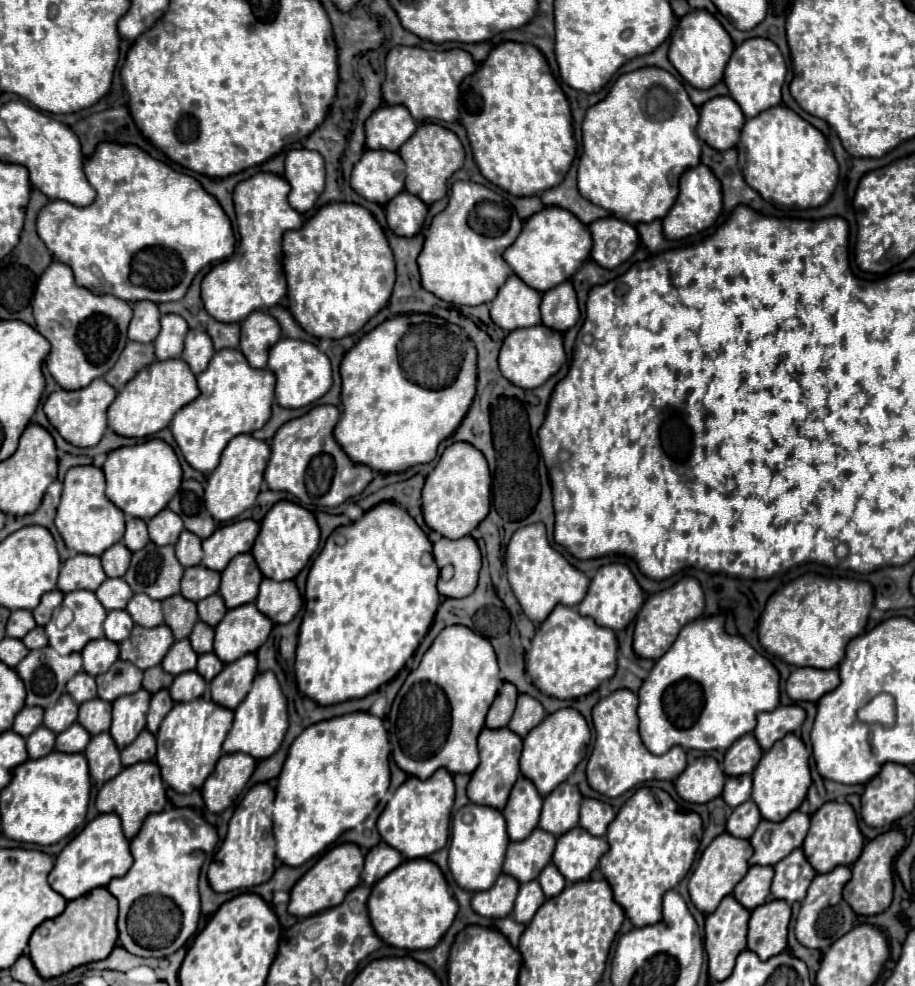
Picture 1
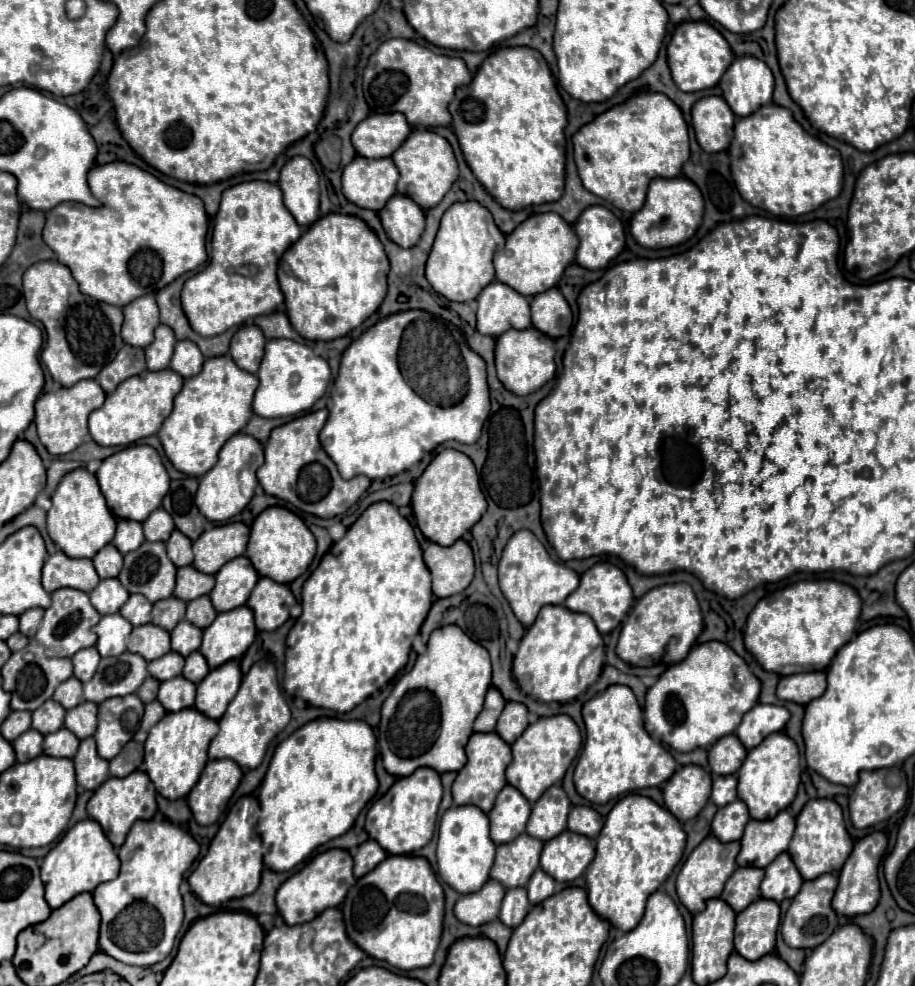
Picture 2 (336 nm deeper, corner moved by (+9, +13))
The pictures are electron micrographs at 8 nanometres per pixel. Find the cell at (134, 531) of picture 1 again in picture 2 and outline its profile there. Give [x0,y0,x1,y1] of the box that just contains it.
[112,520,144,554]

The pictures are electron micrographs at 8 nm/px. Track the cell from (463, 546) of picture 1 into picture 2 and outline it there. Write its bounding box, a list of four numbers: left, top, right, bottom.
[424,540,474,598]

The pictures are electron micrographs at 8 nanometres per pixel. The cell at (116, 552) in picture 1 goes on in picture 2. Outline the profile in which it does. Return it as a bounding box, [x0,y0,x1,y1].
[94,544,122,578]

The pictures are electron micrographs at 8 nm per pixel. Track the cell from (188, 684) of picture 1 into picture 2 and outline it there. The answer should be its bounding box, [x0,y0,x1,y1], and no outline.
[158,676,196,712]

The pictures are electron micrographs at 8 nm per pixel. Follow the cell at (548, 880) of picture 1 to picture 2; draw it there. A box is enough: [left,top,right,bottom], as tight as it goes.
[526,870,554,906]

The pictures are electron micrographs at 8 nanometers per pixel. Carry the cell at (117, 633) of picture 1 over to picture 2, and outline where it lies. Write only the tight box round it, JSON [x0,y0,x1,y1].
[96,616,132,656]

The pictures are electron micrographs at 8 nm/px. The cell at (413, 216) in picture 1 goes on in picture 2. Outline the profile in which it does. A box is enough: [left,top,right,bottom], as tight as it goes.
[378,196,424,248]

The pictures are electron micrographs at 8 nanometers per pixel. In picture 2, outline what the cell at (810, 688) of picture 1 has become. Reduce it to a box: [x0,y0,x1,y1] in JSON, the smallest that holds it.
[778,672,826,706]

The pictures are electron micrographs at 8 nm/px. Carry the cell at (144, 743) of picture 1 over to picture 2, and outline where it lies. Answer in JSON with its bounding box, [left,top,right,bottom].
[110,740,144,778]

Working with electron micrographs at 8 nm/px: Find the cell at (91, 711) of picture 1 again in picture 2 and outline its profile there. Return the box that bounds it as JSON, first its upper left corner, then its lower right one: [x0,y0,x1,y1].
[66,702,98,738]

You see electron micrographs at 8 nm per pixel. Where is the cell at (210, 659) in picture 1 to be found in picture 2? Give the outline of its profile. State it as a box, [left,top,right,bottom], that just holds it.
[182,652,210,684]

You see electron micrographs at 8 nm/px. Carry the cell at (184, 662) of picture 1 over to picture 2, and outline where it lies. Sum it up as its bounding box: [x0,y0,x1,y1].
[148,652,184,682]

